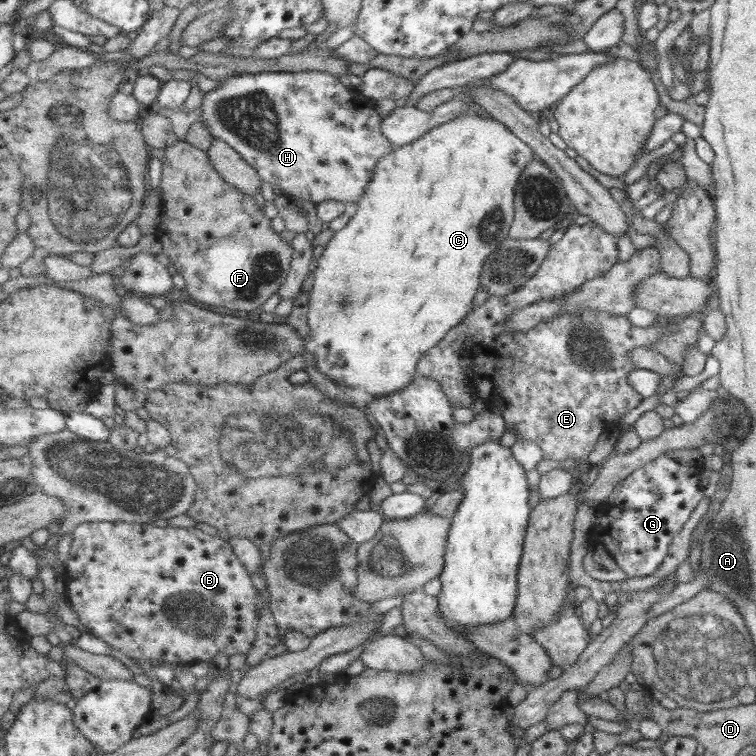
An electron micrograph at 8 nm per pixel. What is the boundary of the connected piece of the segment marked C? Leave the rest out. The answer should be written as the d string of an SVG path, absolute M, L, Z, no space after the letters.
M474 111L465 112L451 122L436 126L417 141L384 156L377 163L374 179L368 184L368 189L358 204L358 211L345 228L335 232L318 260L317 268L313 270L314 284L310 292L309 312L309 328L312 335L309 339L316 360L316 370L337 382L341 390L363 388L372 397L392 394L409 386L418 375L417 365L421 358L435 349L449 331L455 328L455 324L459 325L459 320L469 310L469 304L479 284L479 272L483 272L484 261L507 236L515 216L514 190L517 179L521 170L534 158L532 150L504 123L495 118L479 117Z

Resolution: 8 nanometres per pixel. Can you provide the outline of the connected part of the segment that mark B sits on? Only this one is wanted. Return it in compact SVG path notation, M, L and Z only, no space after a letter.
M131 521L121 522L82 522L72 532L72 542L66 561L65 569L70 582L66 584L66 601L78 615L80 623L92 633L94 640L99 643L105 641L112 648L120 650L132 659L141 660L165 660L167 663L176 662L184 665L197 662L212 662L213 658L222 652L227 657L233 654L246 655L255 645L259 630L260 617L257 618L257 587L253 582L252 575L236 555L232 543L222 540L219 535L207 534L196 527L181 528L173 527L171 524L143 524Z

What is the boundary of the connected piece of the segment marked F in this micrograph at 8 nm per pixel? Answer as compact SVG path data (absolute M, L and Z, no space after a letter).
M185 141L168 146L165 151L160 183L164 211L156 235L169 262L186 281L190 299L238 312L258 310L284 286L296 250L273 231L271 219L257 207L253 195L245 194L224 179L207 152Z

